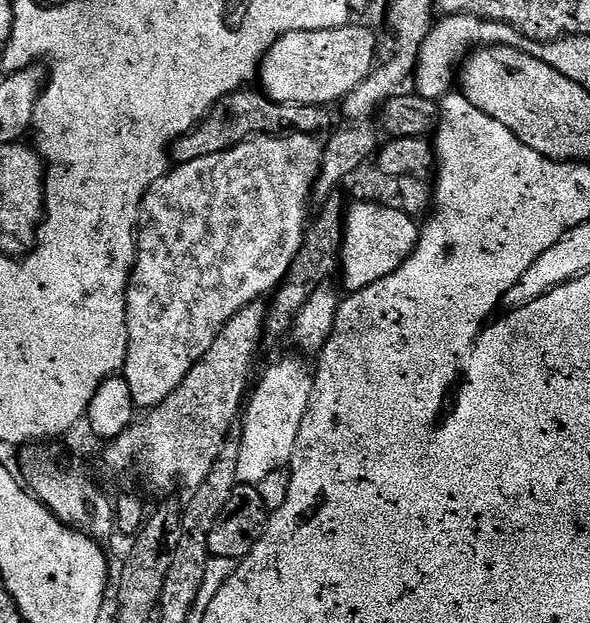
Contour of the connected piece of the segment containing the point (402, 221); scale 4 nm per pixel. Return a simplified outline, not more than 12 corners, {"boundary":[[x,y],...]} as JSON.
{"boundary":[[364,201],[345,214],[347,292],[397,272],[420,223],[398,205]]}

